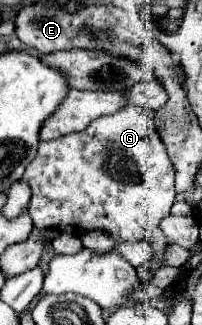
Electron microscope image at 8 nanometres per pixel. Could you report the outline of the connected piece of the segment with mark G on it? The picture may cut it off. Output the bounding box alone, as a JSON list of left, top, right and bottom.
[22,105,176,273]

